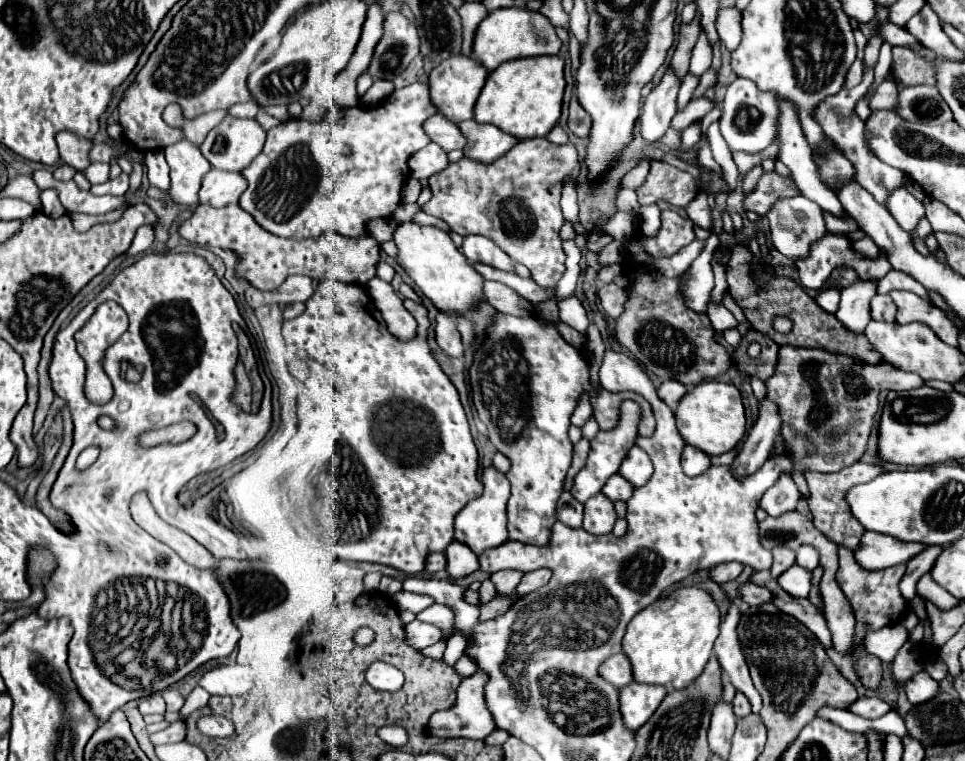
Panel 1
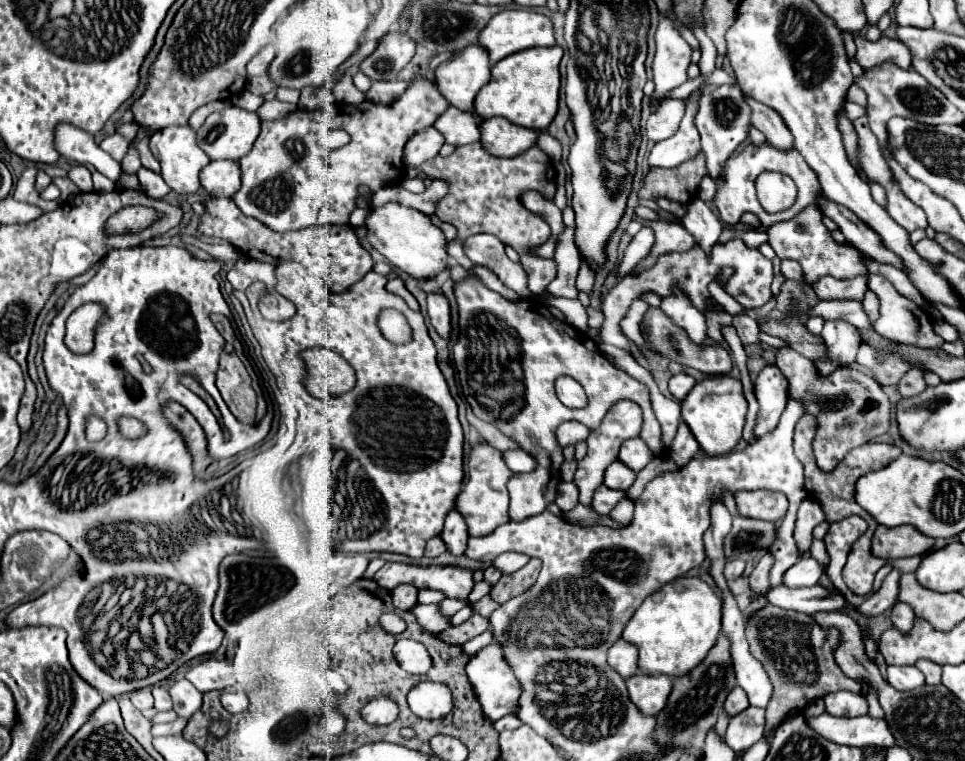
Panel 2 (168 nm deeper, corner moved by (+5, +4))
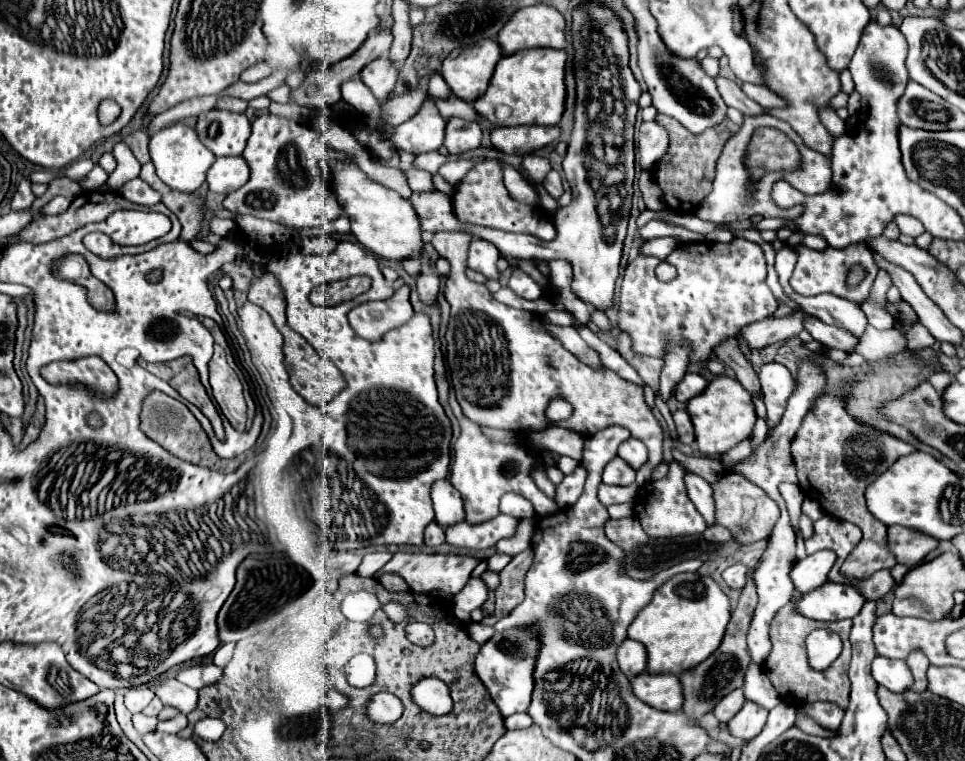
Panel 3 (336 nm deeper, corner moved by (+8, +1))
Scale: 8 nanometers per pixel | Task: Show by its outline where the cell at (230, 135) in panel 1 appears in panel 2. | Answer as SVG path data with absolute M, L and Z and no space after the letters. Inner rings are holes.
M228 106L206 118L198 130L198 146L210 160L240 160L258 138L260 120L254 112Z

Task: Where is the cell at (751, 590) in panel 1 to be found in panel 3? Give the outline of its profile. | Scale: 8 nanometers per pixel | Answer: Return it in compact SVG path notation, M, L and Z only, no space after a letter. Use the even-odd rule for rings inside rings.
M827 581L819 589L803 595L797 609L817 621L839 621L855 617L865 603L867 599L853 585Z

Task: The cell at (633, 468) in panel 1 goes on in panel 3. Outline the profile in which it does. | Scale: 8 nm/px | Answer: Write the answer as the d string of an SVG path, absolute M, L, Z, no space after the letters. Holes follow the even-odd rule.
M629 437L627 441L621 443L619 457L625 459L633 469L639 469L647 461L647 447L639 439Z

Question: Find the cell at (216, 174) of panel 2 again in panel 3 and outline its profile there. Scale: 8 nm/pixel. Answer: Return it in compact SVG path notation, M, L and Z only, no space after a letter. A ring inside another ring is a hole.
M237 155L237 157L219 157L211 169L207 171L207 183L209 189L215 193L231 193L245 185L249 181L249 167L247 161Z

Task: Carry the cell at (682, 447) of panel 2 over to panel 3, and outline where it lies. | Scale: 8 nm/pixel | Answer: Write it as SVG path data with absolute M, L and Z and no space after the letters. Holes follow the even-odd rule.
M679 409L673 413L673 421L677 425L677 433L679 433L679 443L685 443L685 445L691 445L695 441L695 435L693 435L693 423L691 423L691 417L685 409Z

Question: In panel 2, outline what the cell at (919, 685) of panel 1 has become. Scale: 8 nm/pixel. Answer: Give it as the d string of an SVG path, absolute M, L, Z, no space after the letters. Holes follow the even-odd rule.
M888 666L888 682L896 690L906 692L922 686L924 678L916 666Z

